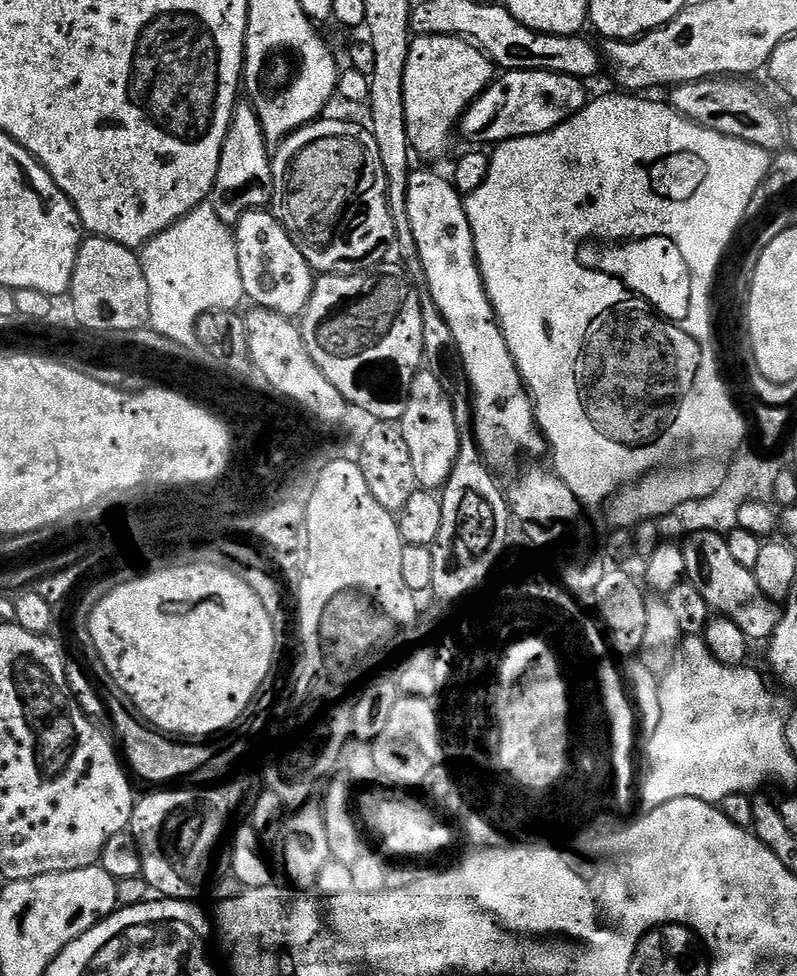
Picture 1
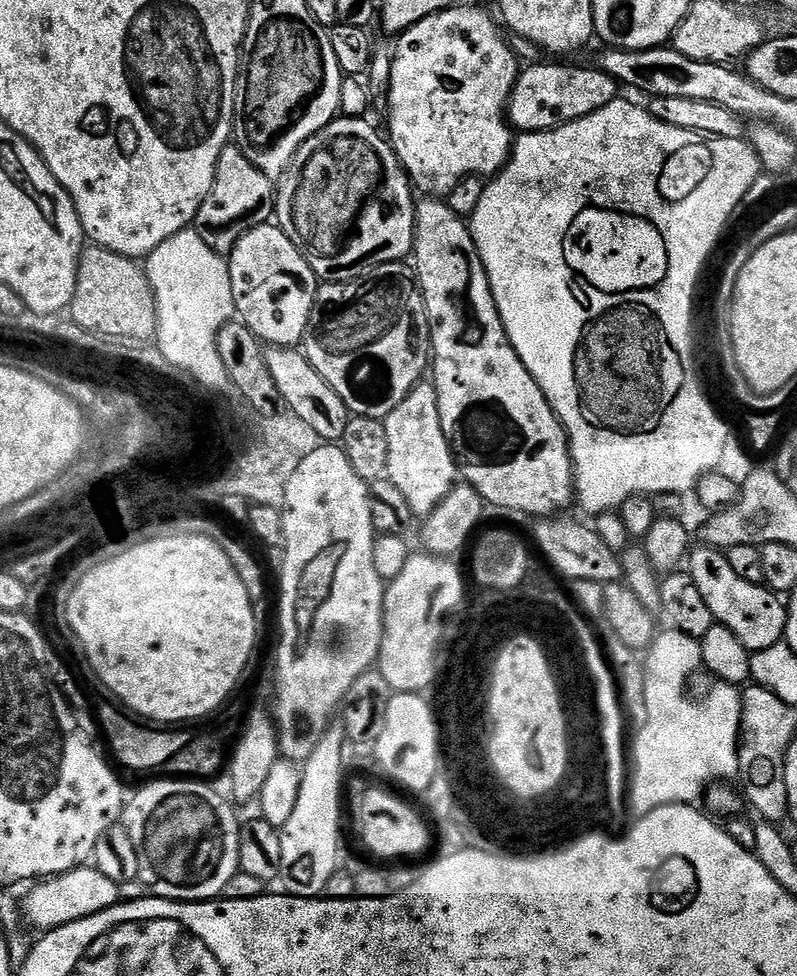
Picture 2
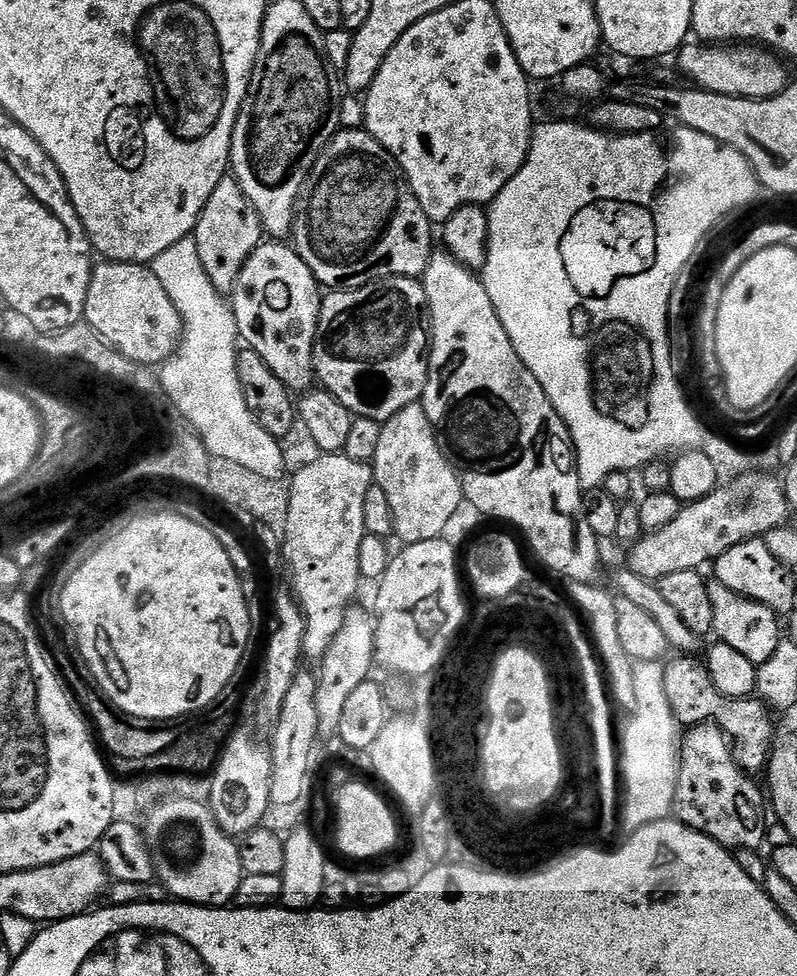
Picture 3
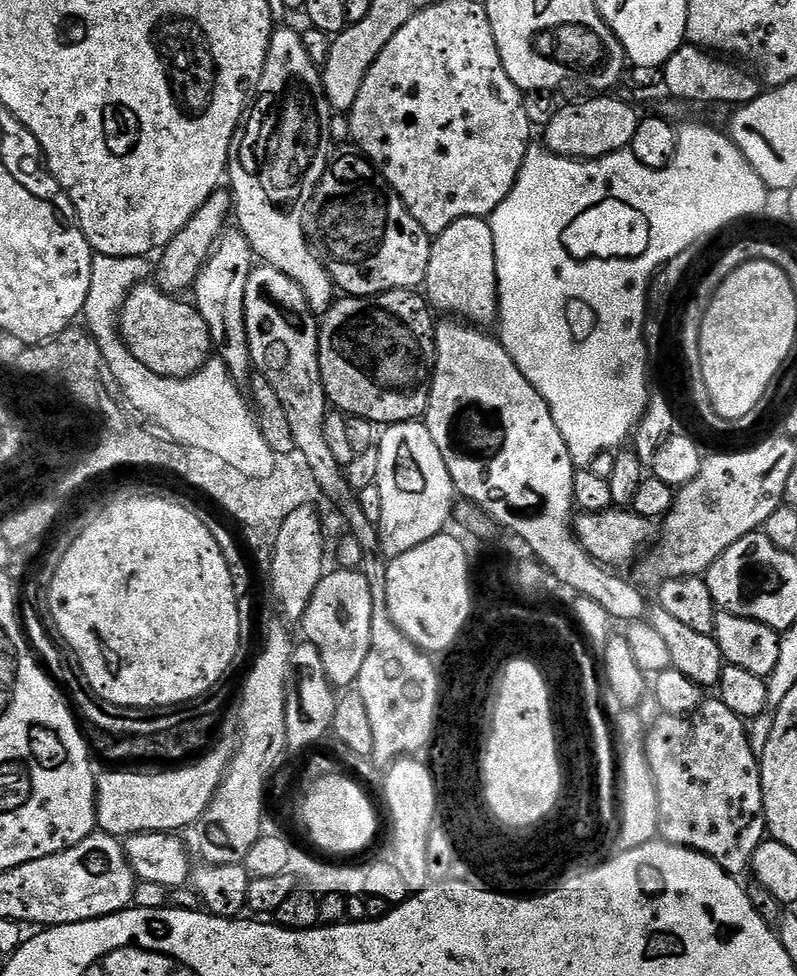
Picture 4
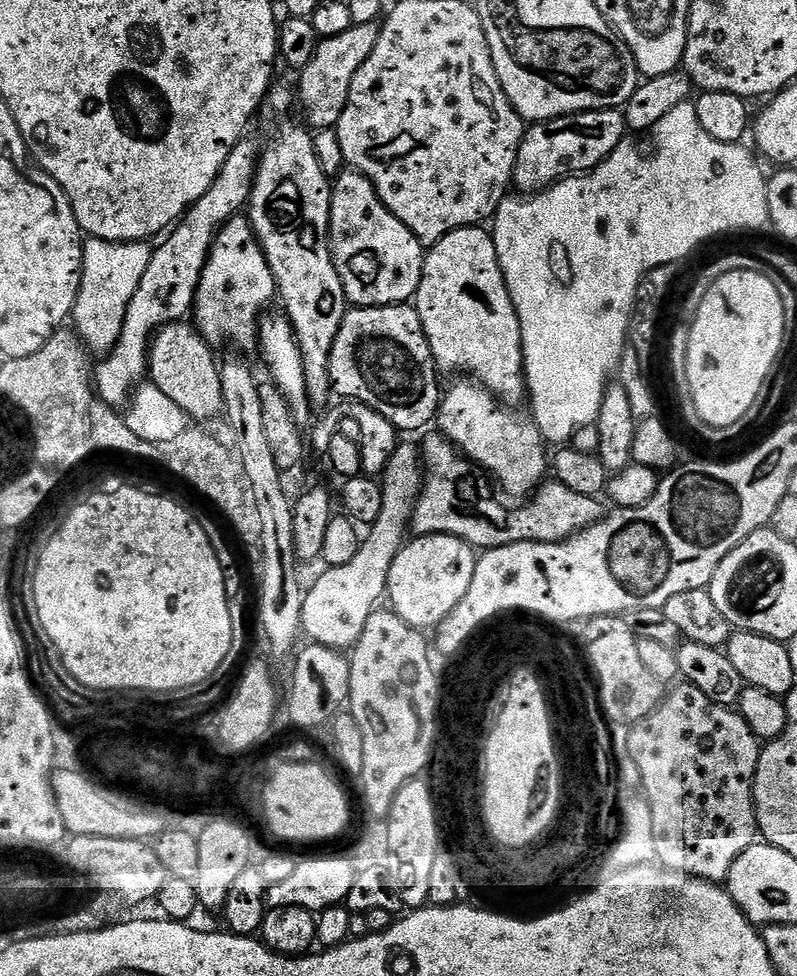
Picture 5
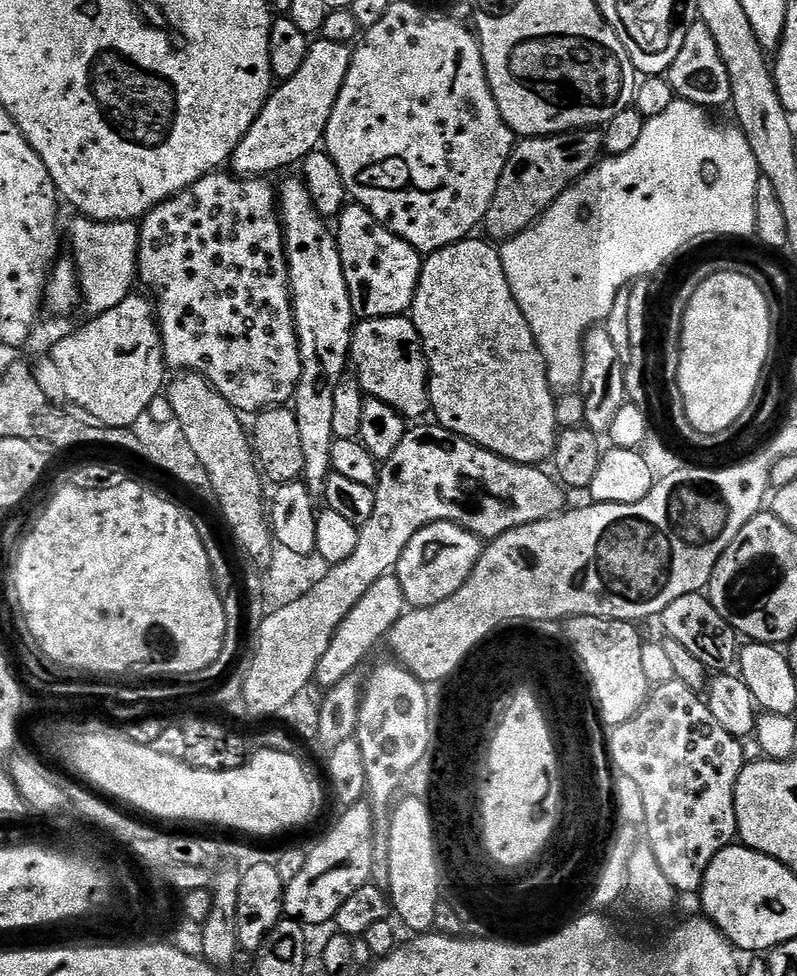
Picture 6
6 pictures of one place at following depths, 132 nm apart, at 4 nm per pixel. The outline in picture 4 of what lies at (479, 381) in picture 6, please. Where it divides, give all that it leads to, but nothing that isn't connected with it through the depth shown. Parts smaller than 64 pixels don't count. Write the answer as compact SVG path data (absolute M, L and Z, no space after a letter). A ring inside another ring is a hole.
M485 217L458 218L435 237L430 250L430 266L426 270L423 287L428 288L426 299L437 313L475 322L480 326L497 319L500 311L500 291L494 254L494 234Z

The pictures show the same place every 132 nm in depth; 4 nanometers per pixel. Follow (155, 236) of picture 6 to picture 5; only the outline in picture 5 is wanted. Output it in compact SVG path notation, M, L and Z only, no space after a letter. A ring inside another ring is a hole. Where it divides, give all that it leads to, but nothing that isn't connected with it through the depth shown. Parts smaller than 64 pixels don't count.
M244 214L230 218L216 235L198 282L194 303L196 331L214 350L232 343L244 352L255 353L261 319L272 308L272 300L274 304L277 296L276 279L266 262L266 254L252 228L252 221Z

